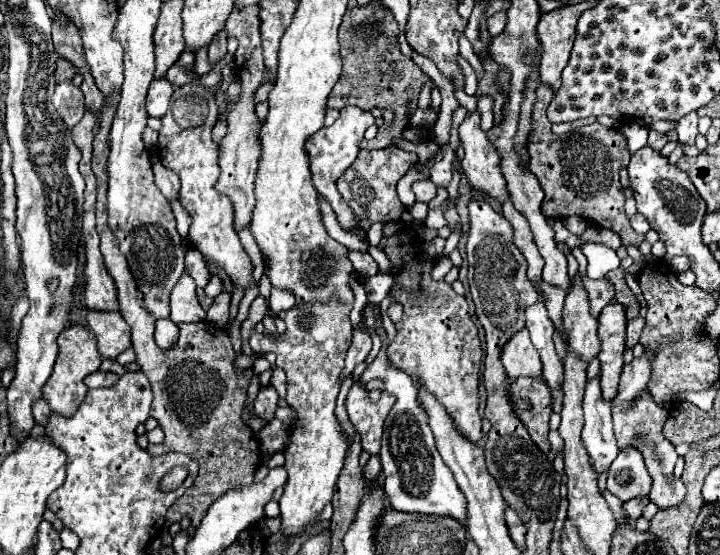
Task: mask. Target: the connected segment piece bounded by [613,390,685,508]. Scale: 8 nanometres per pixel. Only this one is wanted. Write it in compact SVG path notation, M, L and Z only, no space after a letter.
M643 390L641 396L637 396L637 400L633 400L633 404L629 404L629 406L613 404L613 430L615 430L617 446L619 448L635 446L635 448L641 450L645 464L647 464L647 470L653 478L649 498L659 508L675 506L685 496L685 486L681 482L675 482L675 478L673 478L673 468L675 468L675 462L677 462L679 456L675 452L675 446L661 434L665 420L667 420L667 408L661 408L659 404L655 404L647 390Z

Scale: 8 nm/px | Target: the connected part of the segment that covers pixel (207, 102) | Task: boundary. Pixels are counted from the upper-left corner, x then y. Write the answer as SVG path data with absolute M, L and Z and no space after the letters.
M185 84L177 88L175 94L171 96L169 112L161 118L163 126L159 130L159 156L161 164L165 168L171 168L181 180L179 200L193 220L187 234L189 246L199 250L207 264L221 268L231 284L247 292L257 286L253 278L253 262L247 256L245 248L241 246L239 236L233 228L233 206L229 198L213 188L219 176L219 166L217 166L219 146L211 140L211 128L215 126L217 116L219 110L211 90L195 84Z

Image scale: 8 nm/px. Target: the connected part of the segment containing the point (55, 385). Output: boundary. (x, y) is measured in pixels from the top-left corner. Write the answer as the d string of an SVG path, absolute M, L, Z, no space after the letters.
M67 326L59 338L59 354L57 354L57 362L53 368L53 374L49 376L49 380L43 386L43 398L49 402L51 412L59 414L59 416L73 416L73 412L77 412L83 396L87 394L87 386L83 384L83 378L91 372L95 372L101 366L101 354L97 352L97 342L95 336L83 328L83 326Z

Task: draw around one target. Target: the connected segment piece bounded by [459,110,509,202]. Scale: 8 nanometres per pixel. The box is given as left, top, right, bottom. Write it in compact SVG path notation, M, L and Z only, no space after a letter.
M475 110L469 112L459 126L459 138L465 150L461 164L473 188L497 198L499 202L505 202L509 198L509 192L501 174L501 156L497 156L497 150L493 144L489 144L487 132L481 130L479 122L481 112Z

